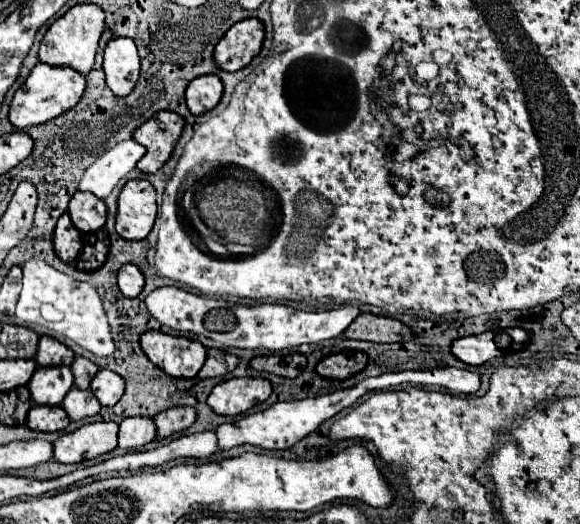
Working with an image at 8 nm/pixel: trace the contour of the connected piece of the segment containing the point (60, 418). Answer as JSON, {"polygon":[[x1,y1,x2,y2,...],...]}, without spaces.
{"polygon":[[34,405,28,413,26,425,34,431,62,431,70,423,66,411,62,407,48,407,48,405]]}

